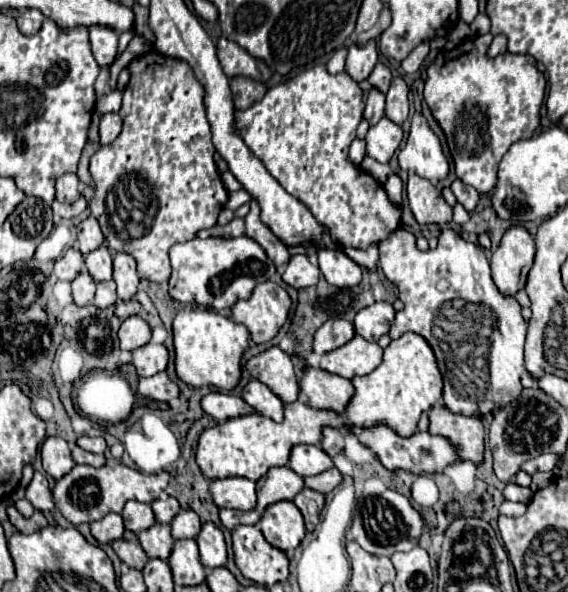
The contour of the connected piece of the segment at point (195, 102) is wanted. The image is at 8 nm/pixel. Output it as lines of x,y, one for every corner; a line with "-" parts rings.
149,51
131,59
127,69
131,79
123,91
123,105
119,109
123,131
113,143
99,147
90,159
95,197
89,209
99,221
109,249
113,253
123,251
133,255
139,277
145,277
151,283
161,283
171,275
169,247
173,243
191,241
201,229
213,227
227,203
227,191
213,161
215,147
211,143
211,127
205,119
201,83
197,83
189,63

